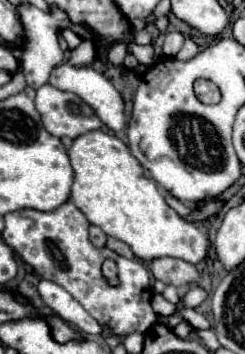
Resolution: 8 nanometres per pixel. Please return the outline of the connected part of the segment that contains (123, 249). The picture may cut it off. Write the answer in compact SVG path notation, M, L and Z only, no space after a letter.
M109 237L107 239L107 247L111 249L111 251L115 251L115 253L119 253L119 255L123 255L123 257L127 257L127 259L135 259L135 255L131 255L131 249L129 249L129 245L127 243L123 243L123 241L119 241L119 239L113 239L113 237Z

